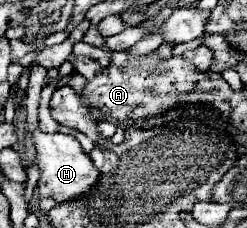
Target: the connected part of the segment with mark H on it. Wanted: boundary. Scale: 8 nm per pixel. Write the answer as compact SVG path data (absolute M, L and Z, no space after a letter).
M34 130L32 142L34 142L34 150L36 150L34 162L40 170L40 180L38 180L36 190L42 198L52 196L56 202L72 200L72 198L86 194L86 190L90 190L96 184L98 170L92 166L92 160L88 158L88 154L82 152L76 138L72 138L68 134L60 134L60 132L44 134L42 130Z

